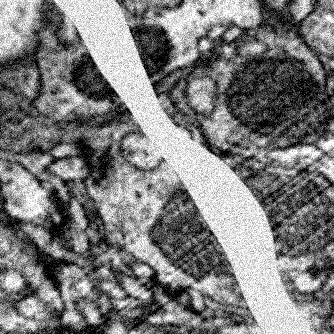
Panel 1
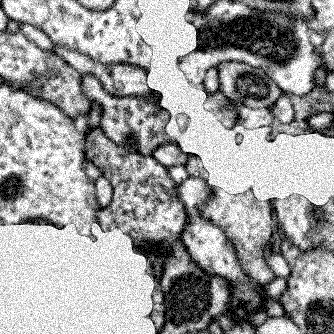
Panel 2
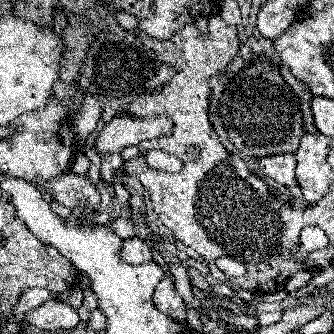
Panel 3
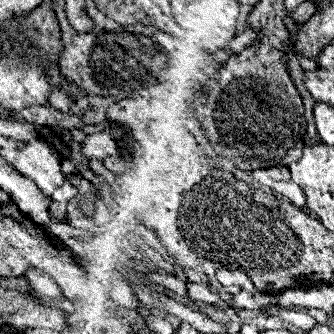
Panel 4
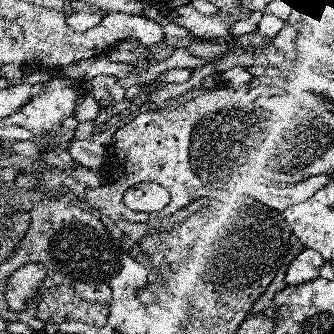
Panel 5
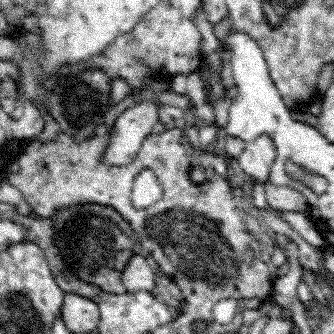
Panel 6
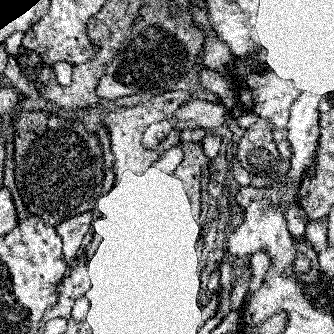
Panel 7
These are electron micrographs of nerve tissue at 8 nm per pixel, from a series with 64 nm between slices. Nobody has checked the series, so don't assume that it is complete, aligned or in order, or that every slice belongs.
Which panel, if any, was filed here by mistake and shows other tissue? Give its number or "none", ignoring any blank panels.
2

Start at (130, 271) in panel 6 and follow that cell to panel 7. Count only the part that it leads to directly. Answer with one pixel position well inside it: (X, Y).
(73, 230)

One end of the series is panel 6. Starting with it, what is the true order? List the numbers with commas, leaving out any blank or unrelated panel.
6, 3, 7, 4, 5, 1

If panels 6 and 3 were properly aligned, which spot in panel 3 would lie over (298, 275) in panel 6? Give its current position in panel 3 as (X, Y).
(241, 319)

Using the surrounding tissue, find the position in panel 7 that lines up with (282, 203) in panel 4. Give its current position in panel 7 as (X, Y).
(83, 255)

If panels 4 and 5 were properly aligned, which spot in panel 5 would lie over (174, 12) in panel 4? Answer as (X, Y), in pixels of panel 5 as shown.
(111, 314)

